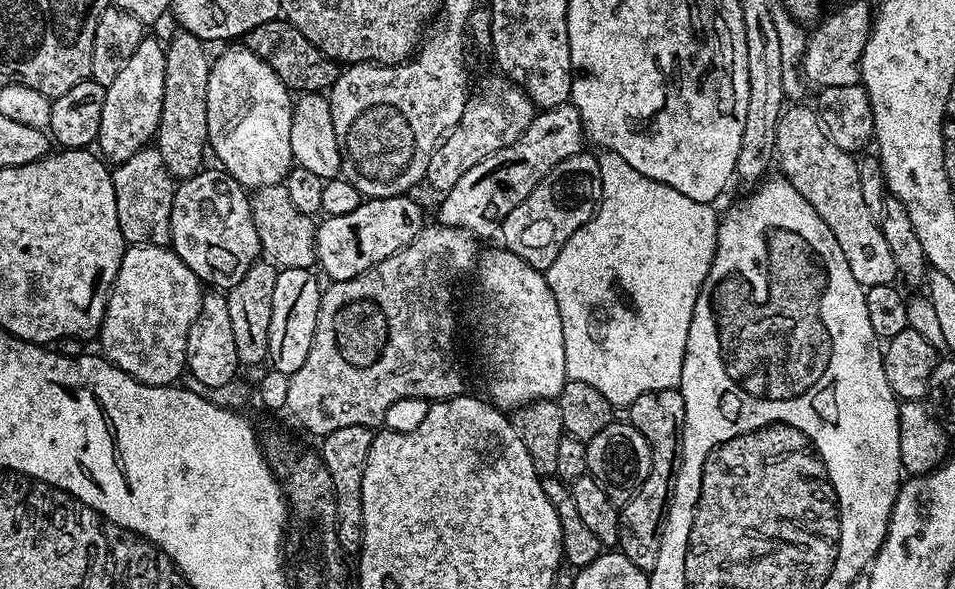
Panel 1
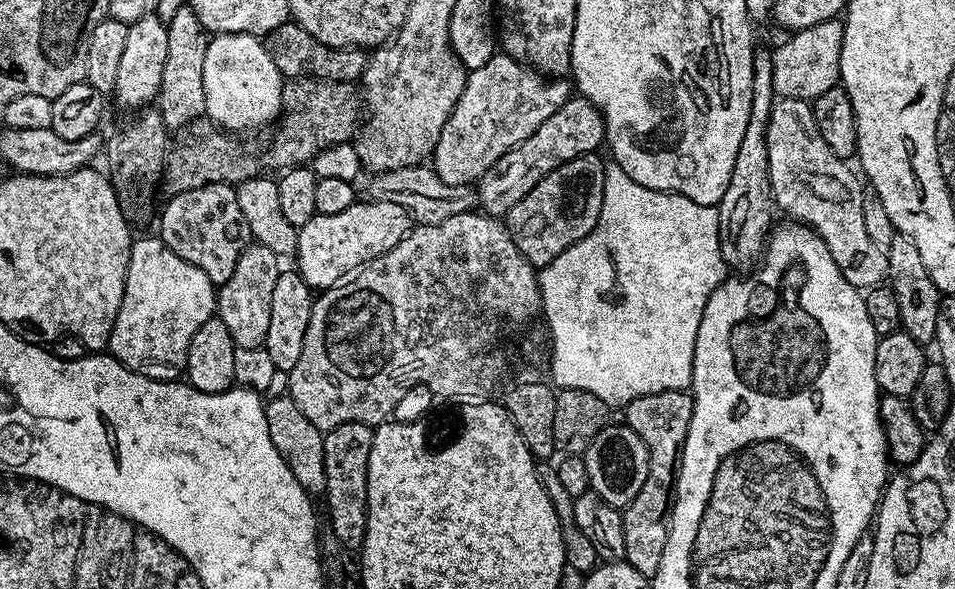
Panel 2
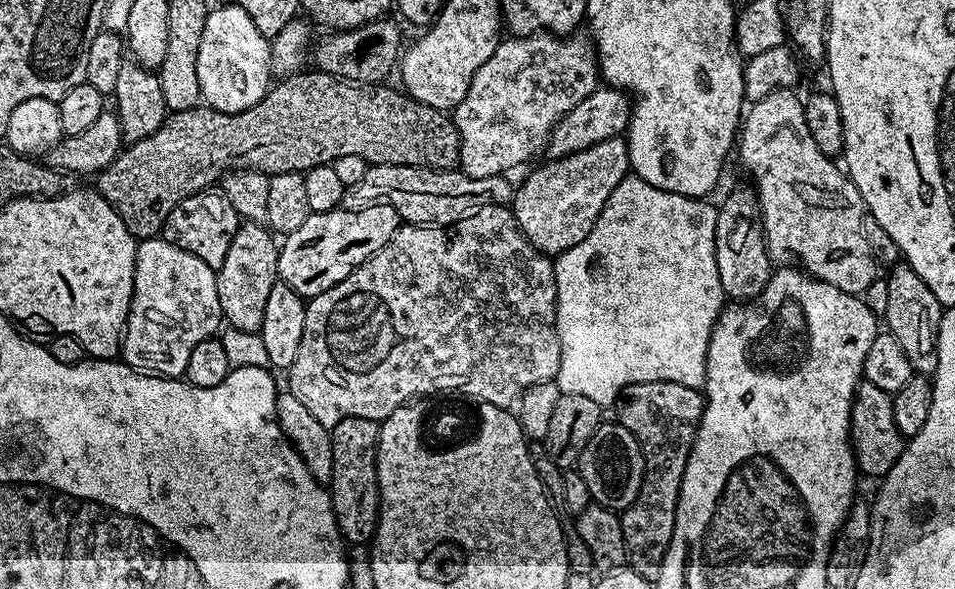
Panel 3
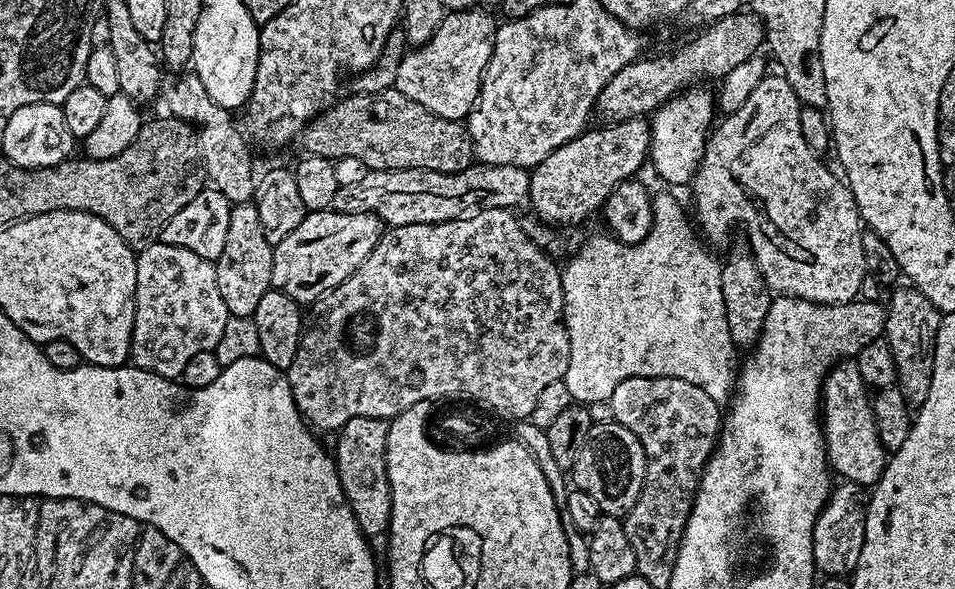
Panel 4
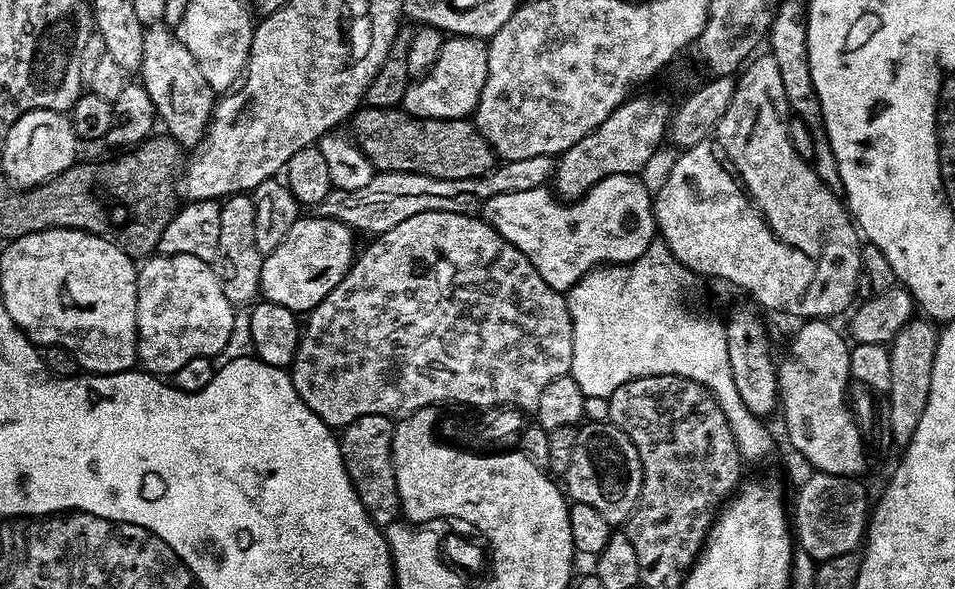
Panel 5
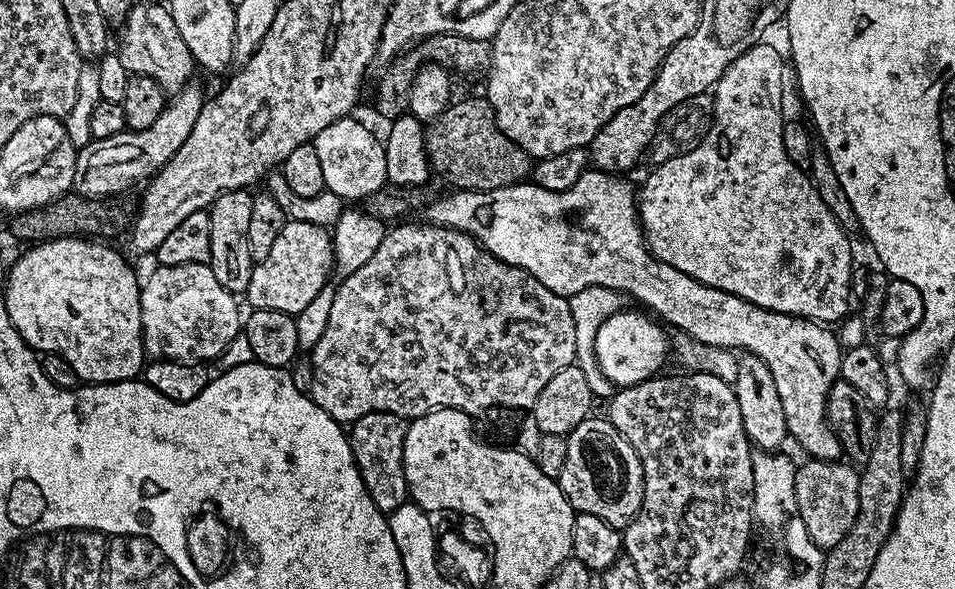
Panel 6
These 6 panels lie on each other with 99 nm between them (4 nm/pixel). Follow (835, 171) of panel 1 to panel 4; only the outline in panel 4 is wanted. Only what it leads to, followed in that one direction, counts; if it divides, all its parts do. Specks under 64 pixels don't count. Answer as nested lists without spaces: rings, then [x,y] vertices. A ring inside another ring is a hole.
[[[765,74],[762,82],[758,82],[754,86],[754,90],[750,90],[746,102],[742,102],[742,106],[738,106],[738,110],[727,113],[723,117],[724,121],[721,124],[719,121],[711,129],[704,146],[704,156],[700,159],[700,167],[697,168],[695,177],[690,184],[692,200],[696,203],[696,216],[694,212],[694,220],[695,223],[696,220],[700,223],[701,230],[712,240],[722,239],[735,224],[744,224],[745,230],[748,231],[747,247],[750,249],[753,258],[756,259],[756,265],[762,274],[764,283],[768,285],[769,289],[776,296],[793,296],[794,298],[802,298],[806,302],[814,302],[815,304],[845,304],[859,297],[862,280],[866,273],[862,252],[862,238],[860,237],[862,217],[847,183],[837,173],[836,177],[820,161],[822,160],[821,157],[806,144],[806,139],[802,136],[802,130],[799,129],[799,112],[801,107],[799,98],[795,96],[794,90],[790,88],[790,84],[783,74],[776,74],[776,76]]]

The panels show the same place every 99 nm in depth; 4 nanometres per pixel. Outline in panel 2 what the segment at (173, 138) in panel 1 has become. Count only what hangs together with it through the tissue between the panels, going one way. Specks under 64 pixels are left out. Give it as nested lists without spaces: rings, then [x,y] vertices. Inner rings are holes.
[[[187,6],[178,9],[167,24],[166,67],[162,69],[162,86],[158,97],[158,111],[169,130],[187,129],[205,115],[206,89],[202,86],[202,65],[206,63],[206,46],[210,33],[198,22],[198,14]]]

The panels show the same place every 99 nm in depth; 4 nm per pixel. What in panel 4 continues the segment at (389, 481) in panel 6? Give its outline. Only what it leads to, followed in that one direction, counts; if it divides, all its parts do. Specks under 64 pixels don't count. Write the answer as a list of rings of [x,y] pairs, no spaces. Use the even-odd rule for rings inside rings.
[[[383,416],[350,418],[335,433],[336,473],[344,491],[346,502],[362,530],[369,538],[383,537],[390,522],[390,482],[386,474],[386,438],[389,421]]]

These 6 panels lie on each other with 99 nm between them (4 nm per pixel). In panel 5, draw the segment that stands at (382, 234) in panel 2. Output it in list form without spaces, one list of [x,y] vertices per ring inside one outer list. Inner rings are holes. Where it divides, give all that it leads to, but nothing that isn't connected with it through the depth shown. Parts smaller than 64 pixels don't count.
[[[315,214],[296,220],[282,238],[278,250],[263,257],[260,265],[260,292],[263,299],[286,306],[297,314],[307,314],[319,306],[322,298],[342,282],[354,263],[353,229],[337,220]]]

